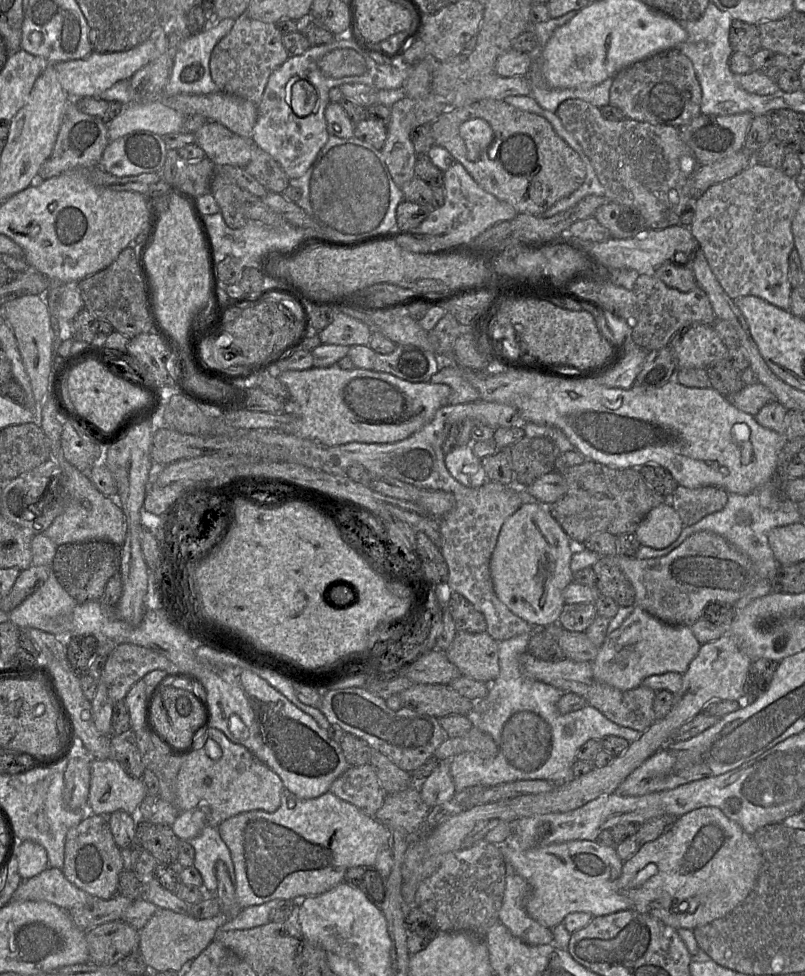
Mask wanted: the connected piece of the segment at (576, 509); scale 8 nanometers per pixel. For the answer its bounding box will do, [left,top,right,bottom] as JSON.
[547,460,668,545]

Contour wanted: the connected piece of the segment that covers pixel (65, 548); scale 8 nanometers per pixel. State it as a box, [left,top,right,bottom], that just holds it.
[51,541,121,603]

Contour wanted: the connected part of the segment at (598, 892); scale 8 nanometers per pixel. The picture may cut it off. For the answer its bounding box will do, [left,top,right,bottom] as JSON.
[500,840,633,929]

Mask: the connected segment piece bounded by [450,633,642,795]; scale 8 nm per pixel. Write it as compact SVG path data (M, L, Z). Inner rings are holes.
M523 633L497 641L500 672L480 703L480 714L474 719L474 726L491 735L498 752L495 757L490 758L480 758L473 752L463 752L450 759L450 773L457 795L473 786L495 786L521 780L564 783L574 778L571 770L576 761L577 750L588 740L602 741L606 737L617 736L632 743L642 734L615 724L590 705L561 714L557 703L564 693L526 676L521 669L520 657L527 652L531 636L532 633ZM566 726L572 728L571 736L566 736Z

